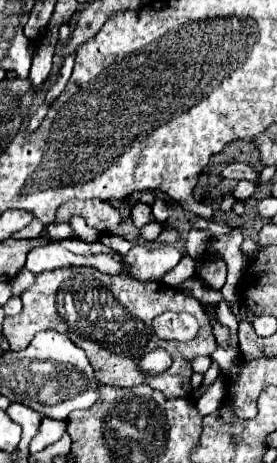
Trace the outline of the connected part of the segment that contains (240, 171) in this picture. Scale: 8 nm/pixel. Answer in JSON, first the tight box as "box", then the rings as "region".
{"box":[222,162,260,184],"region":[[[240,162],[228,164],[228,166],[224,168],[222,176],[228,176],[228,178],[236,180],[250,180],[250,182],[254,182],[254,184],[260,180],[260,174],[258,174],[256,170],[252,172],[252,168],[250,166]]]}

